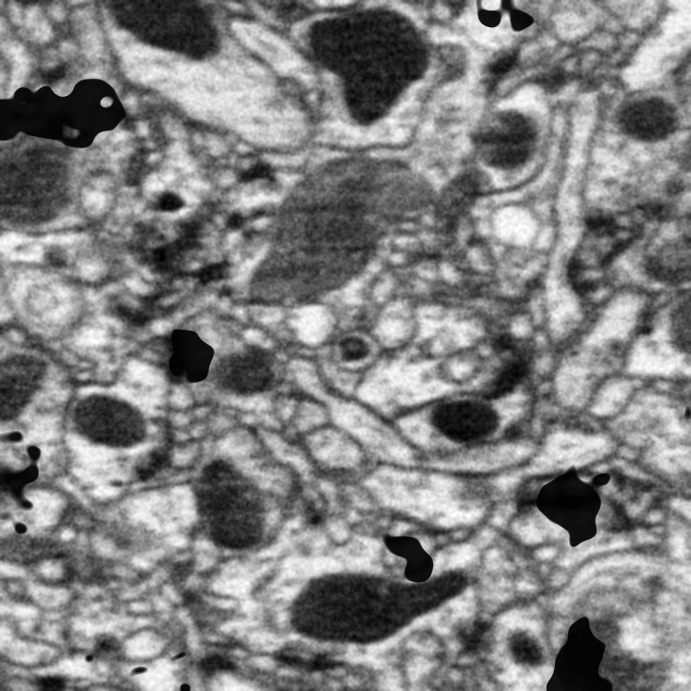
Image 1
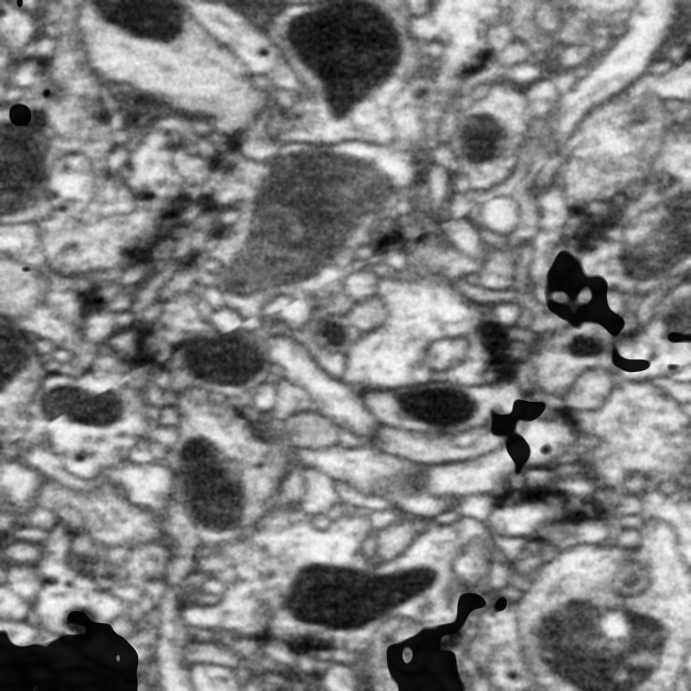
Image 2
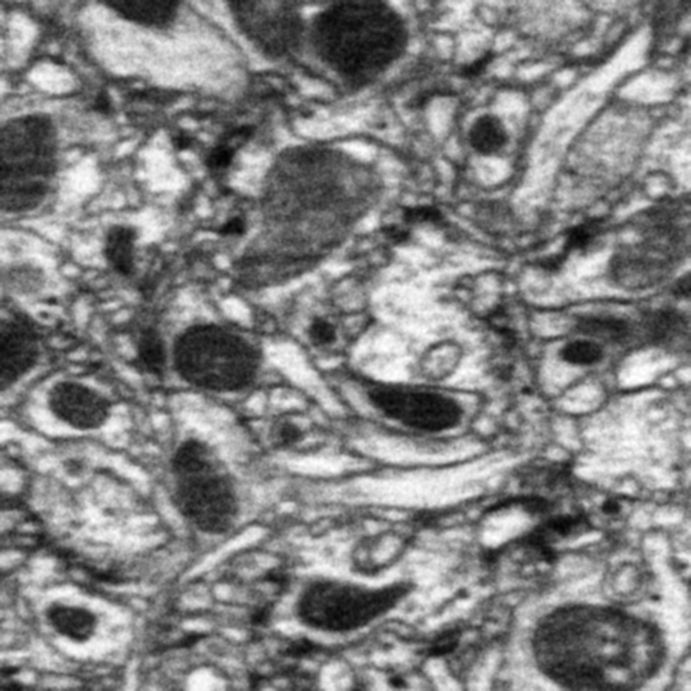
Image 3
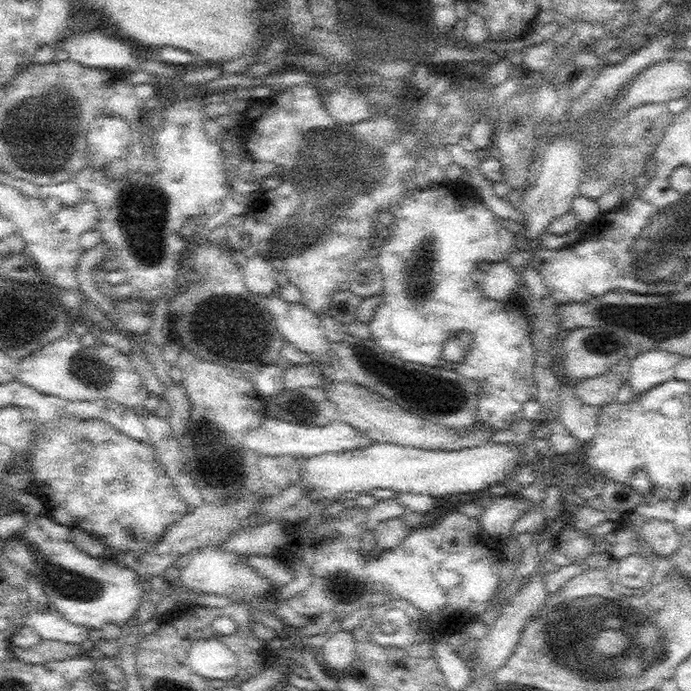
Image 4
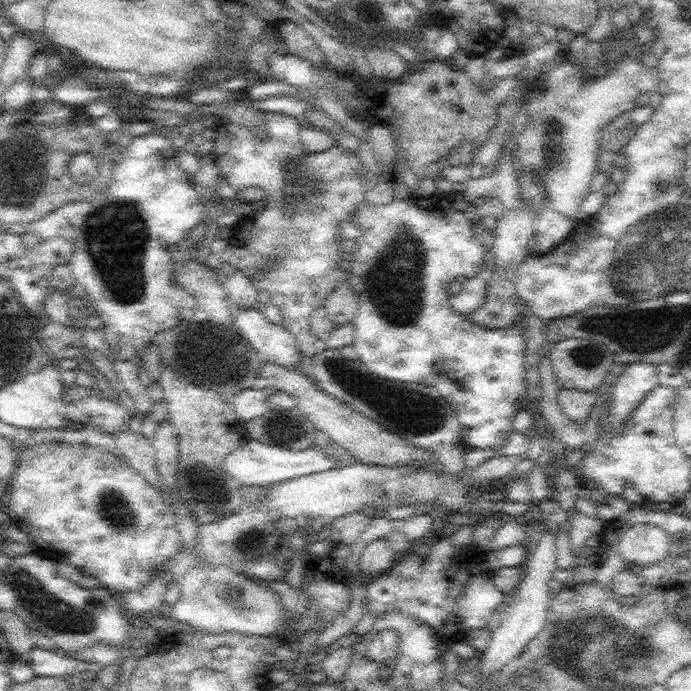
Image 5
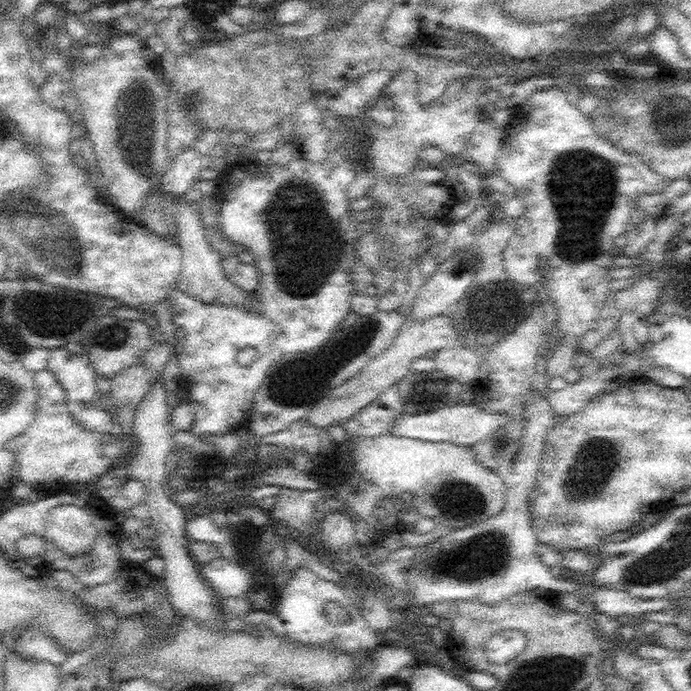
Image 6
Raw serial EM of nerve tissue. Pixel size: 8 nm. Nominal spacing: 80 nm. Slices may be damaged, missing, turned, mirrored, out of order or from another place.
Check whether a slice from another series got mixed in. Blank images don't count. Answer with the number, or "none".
none

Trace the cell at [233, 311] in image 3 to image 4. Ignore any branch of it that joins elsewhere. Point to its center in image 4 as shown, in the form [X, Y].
[261, 276]

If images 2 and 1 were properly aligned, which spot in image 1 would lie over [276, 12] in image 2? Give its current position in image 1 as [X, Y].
[301, 19]

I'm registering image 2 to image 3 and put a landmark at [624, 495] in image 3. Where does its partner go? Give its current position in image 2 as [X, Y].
[631, 491]

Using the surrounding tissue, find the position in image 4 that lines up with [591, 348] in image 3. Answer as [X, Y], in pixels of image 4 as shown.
[609, 338]

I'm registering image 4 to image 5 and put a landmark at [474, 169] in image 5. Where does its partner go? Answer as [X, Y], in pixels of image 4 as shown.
[500, 154]

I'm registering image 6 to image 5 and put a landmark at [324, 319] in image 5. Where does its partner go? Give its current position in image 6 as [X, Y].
[376, 283]

